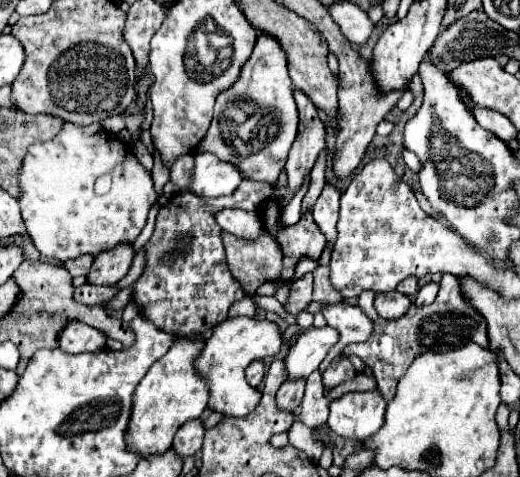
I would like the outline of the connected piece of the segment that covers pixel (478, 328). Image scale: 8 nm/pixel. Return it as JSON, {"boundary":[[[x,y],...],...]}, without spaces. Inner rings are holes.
{"boundary":[[[447,273],[441,279],[441,291],[439,291],[437,299],[429,307],[409,307],[409,311],[399,319],[383,319],[375,313],[371,289],[367,289],[359,295],[357,305],[365,313],[369,313],[369,317],[375,321],[375,333],[365,343],[347,345],[343,349],[343,353],[345,355],[355,353],[357,357],[363,359],[363,363],[367,367],[371,367],[371,371],[375,373],[377,383],[379,383],[379,393],[387,403],[395,397],[399,379],[407,373],[407,367],[411,367],[411,363],[415,361],[415,357],[419,353],[449,351],[449,349],[463,347],[467,341],[473,341],[481,347],[489,345],[487,325],[485,325],[483,317],[479,313],[475,313],[475,309],[471,309],[463,301],[463,297],[459,297],[459,283],[453,275],[447,275]]]}

